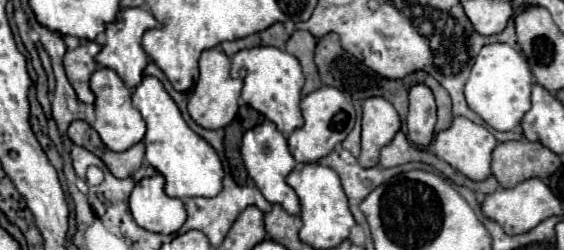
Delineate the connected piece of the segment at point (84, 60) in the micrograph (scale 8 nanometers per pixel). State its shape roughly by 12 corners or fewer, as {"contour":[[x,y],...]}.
{"contour":[[88,44],[68,50],[66,76],[84,104],[94,104],[88,86],[98,68]]}

